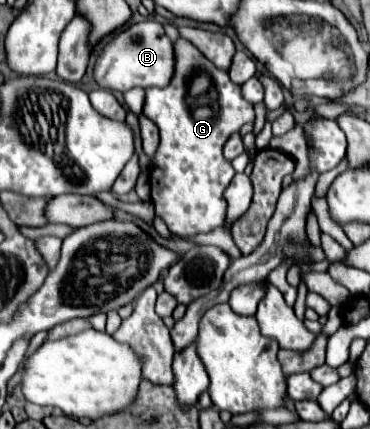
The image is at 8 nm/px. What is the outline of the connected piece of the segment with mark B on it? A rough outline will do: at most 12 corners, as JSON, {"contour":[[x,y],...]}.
{"contour":[[157,21],[113,33],[95,63],[111,91],[165,87],[173,43]]}

